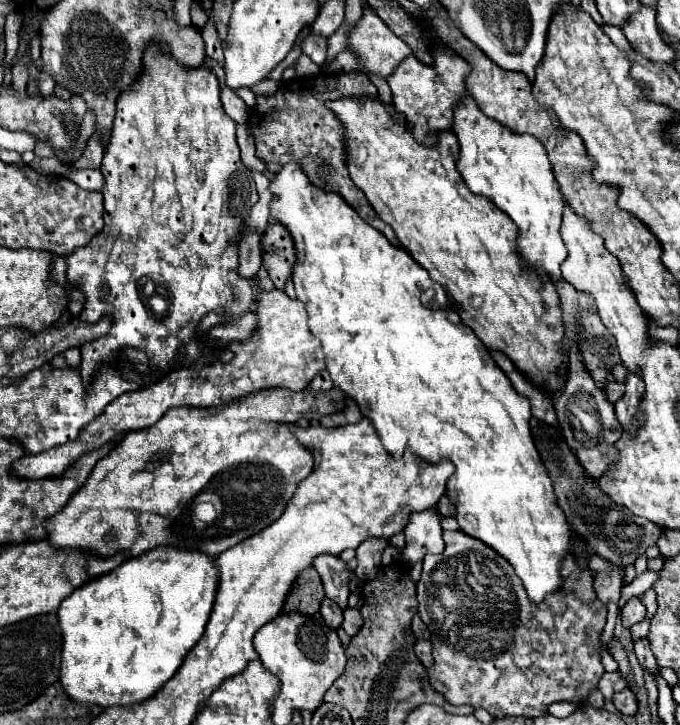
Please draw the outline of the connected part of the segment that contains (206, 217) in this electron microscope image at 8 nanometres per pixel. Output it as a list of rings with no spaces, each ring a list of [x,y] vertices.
[[[166,44],[161,48],[148,46],[143,58],[141,84],[117,100],[109,150],[101,162],[105,176],[101,190],[105,198],[105,228],[85,248],[77,248],[67,258],[67,282],[85,294],[85,304],[77,318],[87,324],[97,324],[105,316],[111,318],[111,328],[103,338],[81,346],[83,360],[79,374],[85,388],[91,386],[99,368],[111,364],[121,370],[125,380],[137,382],[139,386],[149,384],[123,358],[127,346],[147,354],[151,380],[157,380],[159,372],[169,372],[175,366],[187,368],[201,358],[227,362],[233,358],[233,352],[227,344],[207,342],[209,332],[201,330],[201,320],[209,312],[243,316],[253,306],[251,282],[237,270],[239,248],[233,244],[233,238],[247,224],[251,208],[257,202],[257,190],[251,170],[239,156],[235,122],[221,106],[217,76],[207,66],[187,68],[171,59]]]

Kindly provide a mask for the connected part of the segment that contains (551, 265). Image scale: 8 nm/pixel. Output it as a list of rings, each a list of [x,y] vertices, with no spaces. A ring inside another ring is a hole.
[[[471,96],[457,104],[453,132],[461,146],[457,170],[467,188],[473,194],[489,198],[517,224],[517,254],[525,264],[547,272],[551,280],[561,280],[559,266],[567,258],[567,248],[559,234],[563,198],[543,144],[531,134],[505,130],[499,122],[487,118]]]

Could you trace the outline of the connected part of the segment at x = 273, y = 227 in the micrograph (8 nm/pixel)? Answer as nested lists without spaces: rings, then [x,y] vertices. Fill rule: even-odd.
[[[271,222],[261,240],[263,250],[263,266],[275,284],[275,288],[285,290],[287,280],[291,280],[293,266],[297,260],[295,242],[289,230],[281,222]]]

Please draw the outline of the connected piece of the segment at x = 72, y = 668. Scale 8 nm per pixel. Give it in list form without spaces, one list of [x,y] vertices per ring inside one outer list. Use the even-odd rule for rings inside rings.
[[[155,548],[153,552],[145,552],[145,556],[125,560],[109,574],[73,590],[57,610],[63,634],[59,682],[65,694],[77,704],[95,704],[101,708],[133,706],[153,696],[177,672],[185,654],[203,636],[215,592],[217,570],[213,558],[177,548]]]

